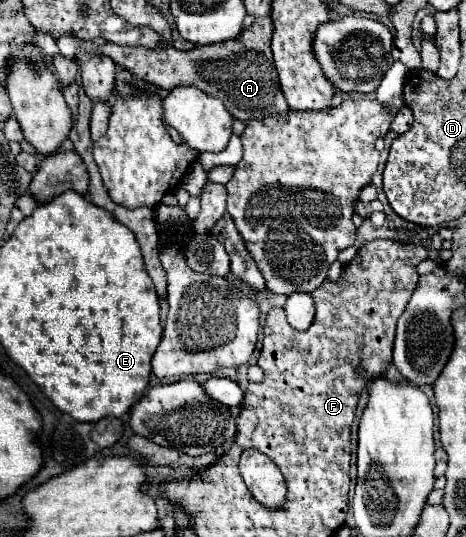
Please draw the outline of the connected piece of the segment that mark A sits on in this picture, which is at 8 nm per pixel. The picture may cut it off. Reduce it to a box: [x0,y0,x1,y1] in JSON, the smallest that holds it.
[90,16,290,122]

